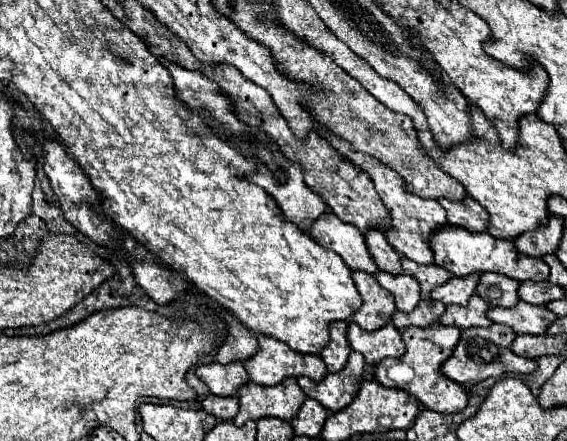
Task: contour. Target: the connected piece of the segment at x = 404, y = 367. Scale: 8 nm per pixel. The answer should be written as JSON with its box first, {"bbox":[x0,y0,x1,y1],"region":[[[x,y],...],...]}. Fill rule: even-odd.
{"bbox":[376,323,468,413],"region":[[[436,323],[428,329],[408,327],[402,333],[402,339],[406,343],[406,353],[402,355],[402,362],[395,362],[388,369],[388,359],[380,361],[376,365],[376,379],[386,387],[398,387],[396,383],[406,383],[406,385],[400,385],[400,387],[404,391],[412,393],[430,411],[436,411],[436,413],[458,413],[458,411],[462,411],[468,405],[466,389],[460,383],[446,379],[446,375],[442,373],[442,363],[454,353],[456,343],[460,341],[460,329],[458,327],[446,327],[446,325],[440,325],[440,323]],[[386,369],[388,369],[388,375],[386,375]]]}

